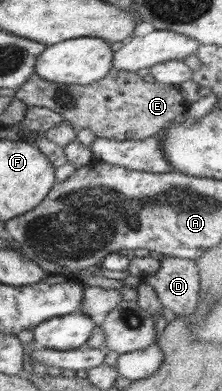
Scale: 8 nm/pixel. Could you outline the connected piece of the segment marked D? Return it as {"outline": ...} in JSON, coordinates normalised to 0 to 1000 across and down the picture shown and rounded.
{"outline":[[[734,655],[721,670],[725,678],[707,698],[662,703],[658,711],[640,711],[640,719],[667,724],[698,742],[730,783],[770,790],[793,811],[838,811],[838,806],[887,795],[910,734],[878,665]]]}

